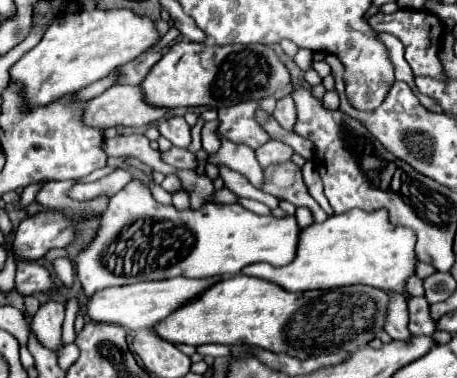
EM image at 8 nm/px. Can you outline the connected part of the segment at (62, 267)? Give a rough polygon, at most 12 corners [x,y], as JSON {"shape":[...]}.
{"shape":[[56,260],[56,276],[66,288],[76,278],[70,260]]}

